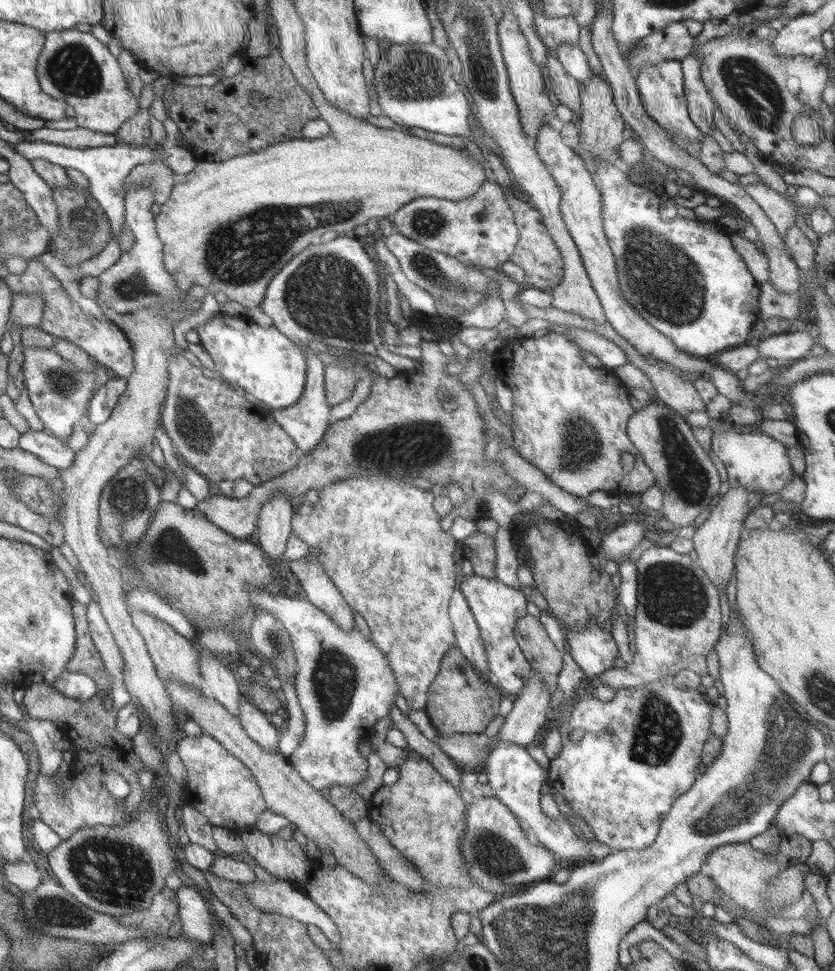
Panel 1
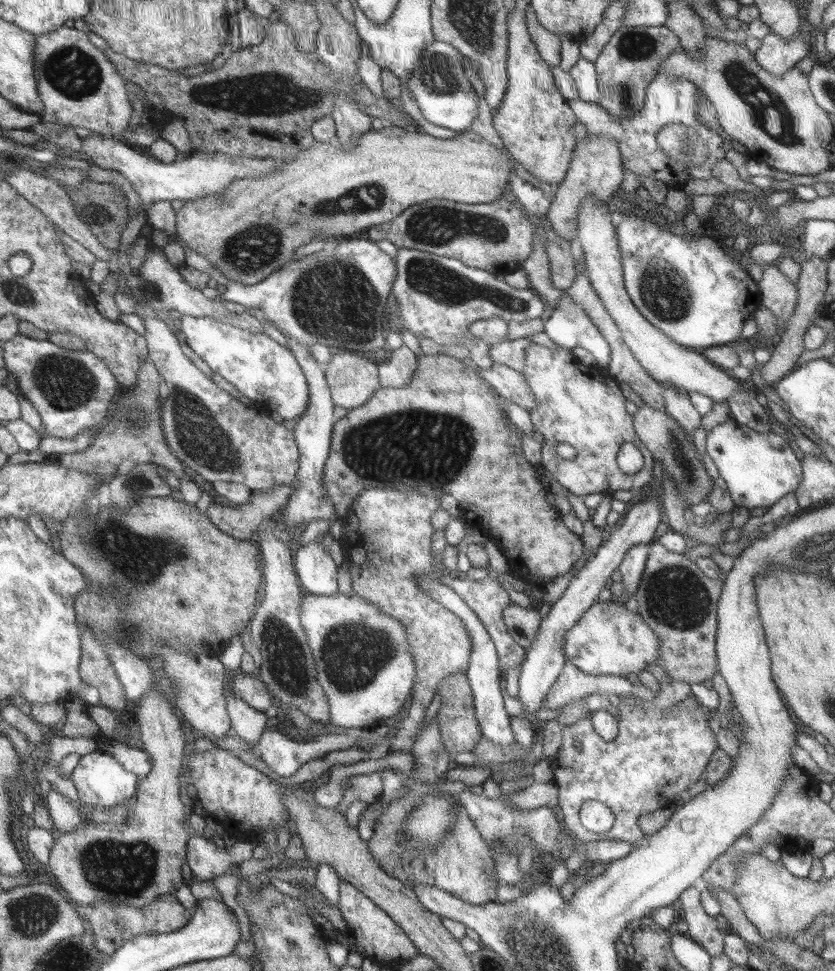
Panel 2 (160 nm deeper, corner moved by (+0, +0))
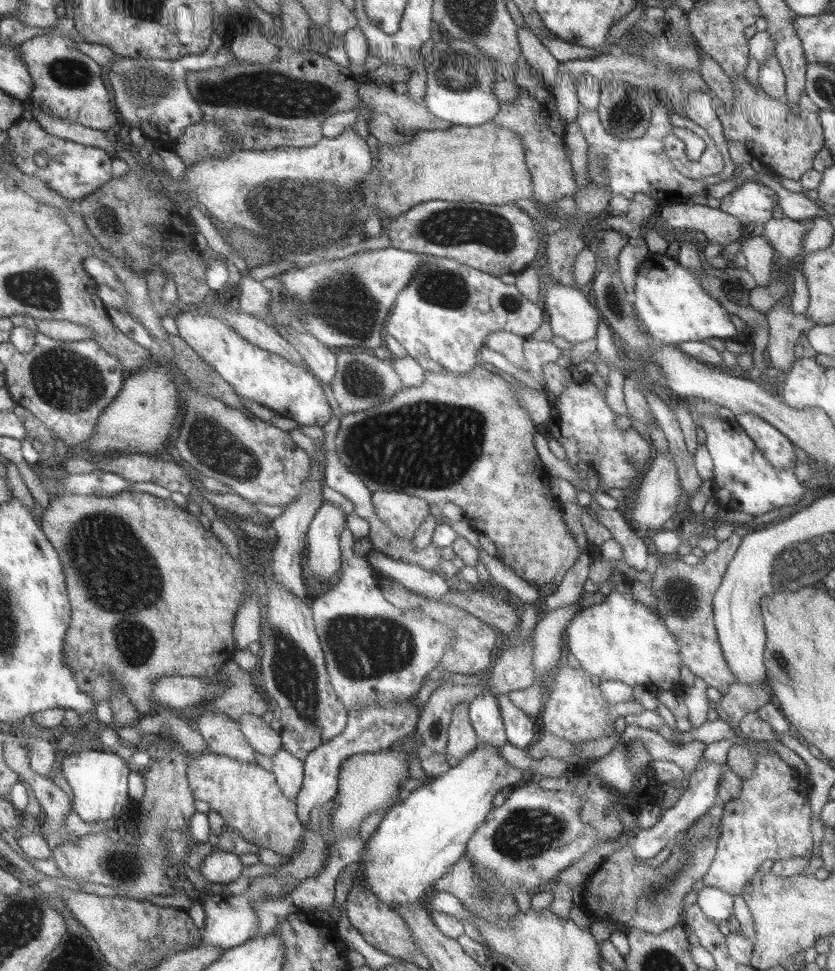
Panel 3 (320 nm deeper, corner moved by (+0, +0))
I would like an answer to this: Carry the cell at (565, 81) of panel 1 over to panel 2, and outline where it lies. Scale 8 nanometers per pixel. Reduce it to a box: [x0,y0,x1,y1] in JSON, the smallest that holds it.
[526,4,562,67]

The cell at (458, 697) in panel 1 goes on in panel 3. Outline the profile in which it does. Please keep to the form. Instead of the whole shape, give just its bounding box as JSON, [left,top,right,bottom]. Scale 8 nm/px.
[444,700,479,763]

